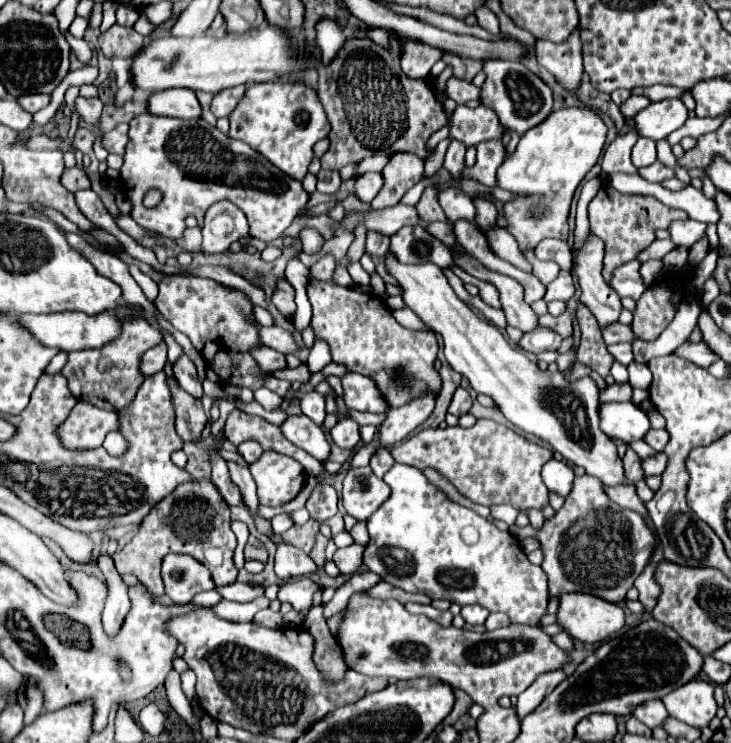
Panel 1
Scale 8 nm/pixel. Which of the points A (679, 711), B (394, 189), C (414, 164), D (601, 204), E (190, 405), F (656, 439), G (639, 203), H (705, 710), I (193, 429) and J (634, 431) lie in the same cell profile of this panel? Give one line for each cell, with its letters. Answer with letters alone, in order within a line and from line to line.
A H
B C
D G
E I
F
J

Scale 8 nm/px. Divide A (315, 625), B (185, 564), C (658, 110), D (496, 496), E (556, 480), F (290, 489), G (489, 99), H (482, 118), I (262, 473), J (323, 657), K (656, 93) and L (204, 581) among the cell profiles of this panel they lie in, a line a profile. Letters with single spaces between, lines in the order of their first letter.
A J
B L
C
D
E
F I
G
H
K

